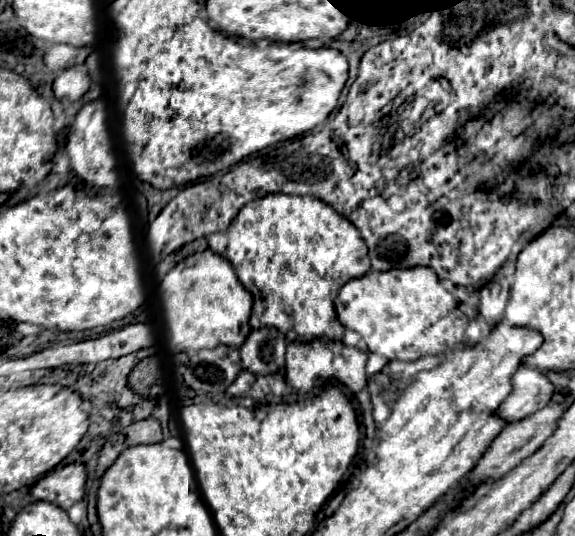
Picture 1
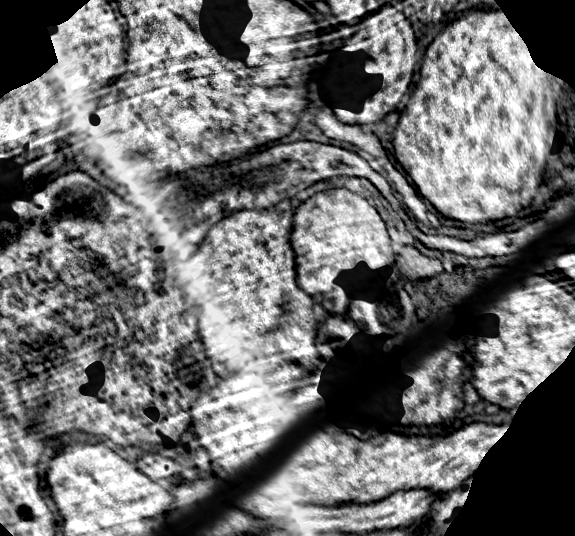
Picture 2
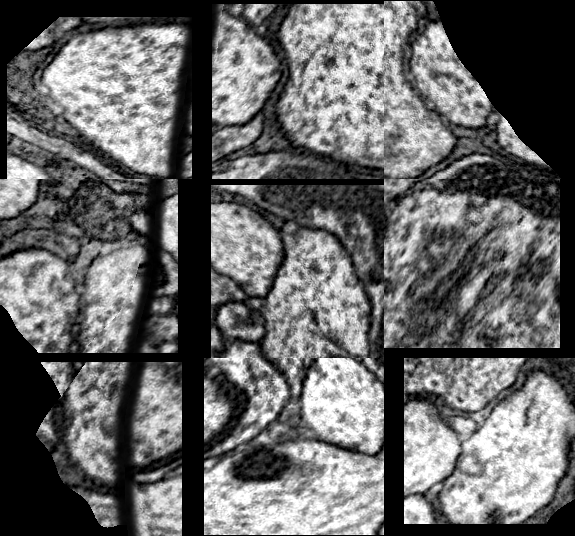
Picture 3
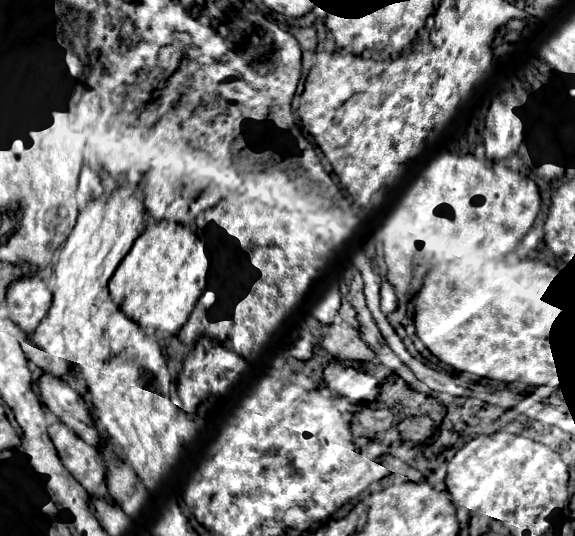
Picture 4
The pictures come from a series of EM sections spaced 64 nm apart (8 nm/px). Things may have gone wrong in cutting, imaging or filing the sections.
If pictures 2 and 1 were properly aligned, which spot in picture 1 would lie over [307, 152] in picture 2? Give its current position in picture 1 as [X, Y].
[168, 218]

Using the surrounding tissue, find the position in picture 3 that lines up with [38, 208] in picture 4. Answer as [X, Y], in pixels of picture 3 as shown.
[490, 474]

